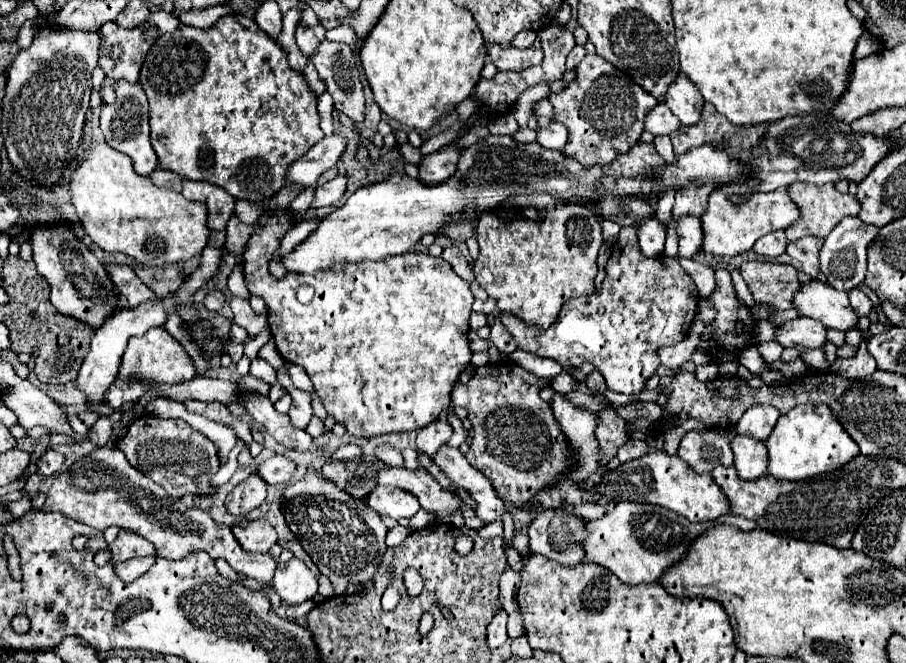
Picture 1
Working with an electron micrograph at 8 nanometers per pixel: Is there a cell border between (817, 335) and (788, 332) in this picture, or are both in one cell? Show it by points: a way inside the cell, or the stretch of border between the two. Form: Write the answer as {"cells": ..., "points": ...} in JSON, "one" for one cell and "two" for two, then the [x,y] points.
{"cells":"one","points":[[803,334]]}

